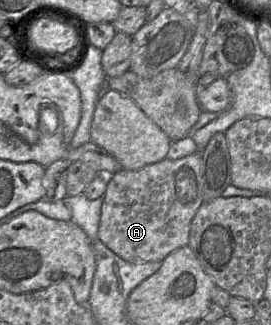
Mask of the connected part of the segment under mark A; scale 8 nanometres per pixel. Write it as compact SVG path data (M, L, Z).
M202 152L177 160L165 158L137 170L122 169L109 176L103 198L99 239L126 261L162 262L171 252L188 246L192 220L204 203Z

